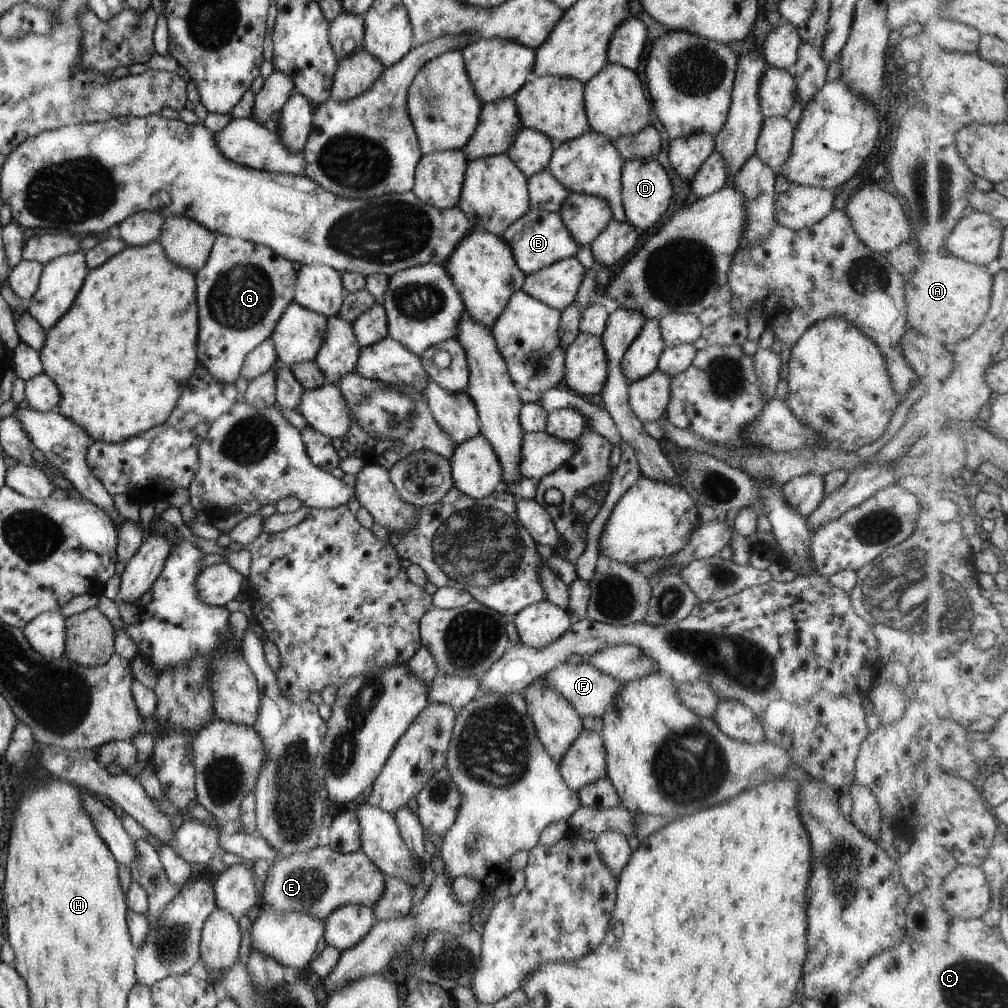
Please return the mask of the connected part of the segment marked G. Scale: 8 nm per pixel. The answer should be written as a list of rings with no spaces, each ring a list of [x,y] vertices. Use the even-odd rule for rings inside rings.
[[[216,235],[205,264],[195,273],[195,302],[199,314],[196,359],[216,383],[235,382],[245,355],[270,336],[276,320],[293,301],[296,272],[289,260],[277,256],[269,247],[229,235]]]

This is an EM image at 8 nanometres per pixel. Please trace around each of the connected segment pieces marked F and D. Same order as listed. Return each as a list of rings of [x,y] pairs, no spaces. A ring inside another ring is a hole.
[[[583,661],[575,666],[565,663],[555,665],[545,676],[544,683],[551,685],[571,706],[580,717],[599,717],[607,710],[613,702],[616,692],[622,687],[622,682],[616,678],[599,672],[593,665]]]
[[[655,157],[642,162],[625,160],[620,172],[620,195],[627,222],[638,232],[642,232],[665,212],[671,198],[671,184],[665,170],[657,163]]]

